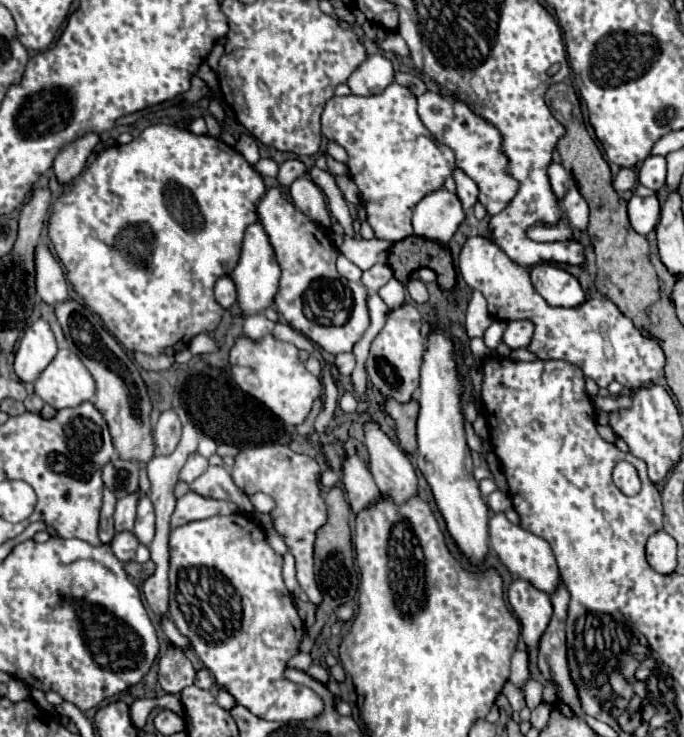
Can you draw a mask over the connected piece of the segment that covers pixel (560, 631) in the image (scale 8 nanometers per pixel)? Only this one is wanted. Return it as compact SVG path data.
M563 582L551 594L553 602L553 618L539 642L539 670L545 680L553 680L559 684L559 700L569 704L575 714L581 712L575 684L571 682L567 668L567 646L565 646L565 620L569 606L569 590Z

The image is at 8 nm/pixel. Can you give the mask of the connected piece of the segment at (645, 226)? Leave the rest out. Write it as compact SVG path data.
M633 194L633 198L629 200L629 220L631 220L631 226L637 234L647 236L649 232L653 232L657 222L659 222L659 200L657 200L657 196L641 198L641 196Z

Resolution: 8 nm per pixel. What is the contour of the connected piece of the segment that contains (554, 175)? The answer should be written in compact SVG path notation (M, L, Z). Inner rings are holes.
M553 162L547 172L549 172L549 182L551 182L551 188L553 188L555 196L563 198L567 188L573 184L573 176L569 172L565 172L565 168L557 162Z

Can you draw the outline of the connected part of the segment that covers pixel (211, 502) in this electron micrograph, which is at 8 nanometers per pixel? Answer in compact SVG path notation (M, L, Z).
M189 490L183 498L177 500L177 508L171 516L171 528L193 522L193 520L205 520L211 516L219 516L219 514L233 514L237 512L237 506L231 502L223 502L223 500L215 500L215 498L203 498L199 494L195 494L193 490Z

